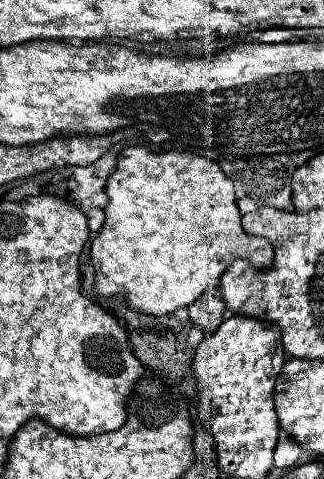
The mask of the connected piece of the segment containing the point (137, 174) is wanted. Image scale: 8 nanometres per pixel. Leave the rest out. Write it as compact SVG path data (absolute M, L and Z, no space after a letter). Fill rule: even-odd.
M170 150L164 154L152 154L152 152L136 152L130 156L122 156L118 158L118 168L116 172L108 178L104 192L108 194L108 206L104 208L106 212L106 222L100 230L100 234L94 238L92 242L92 250L90 250L90 258L96 270L96 294L98 296L122 296L128 304L130 310L140 312L140 314L152 314L152 316L166 316L166 314L174 314L178 308L186 308L190 306L196 298L200 298L206 290L216 288L220 276L224 274L224 270L228 268L230 262L238 260L238 258L246 258L254 270L268 270L274 262L274 250L270 246L270 242L266 238L250 238L244 234L242 224L240 224L240 212L236 206L236 198L234 198L234 186L232 182L224 176L222 168L202 156L190 154L190 152L178 152L178 150Z

